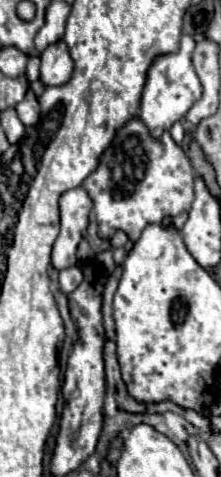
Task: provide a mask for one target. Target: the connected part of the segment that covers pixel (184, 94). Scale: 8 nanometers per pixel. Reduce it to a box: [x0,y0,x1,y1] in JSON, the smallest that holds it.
[140,35,202,137]

